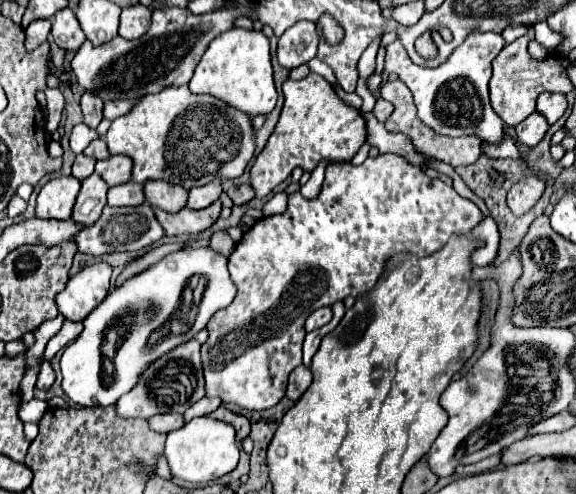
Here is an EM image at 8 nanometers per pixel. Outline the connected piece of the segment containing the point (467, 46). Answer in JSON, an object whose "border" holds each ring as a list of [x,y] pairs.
{"border":[[[470,33],[442,65],[428,69],[412,63],[402,43],[390,43],[386,47],[384,71],[387,74],[396,73],[398,79],[408,85],[414,95],[418,117],[436,133],[448,137],[476,135],[482,143],[498,143],[504,139],[504,129],[500,117],[496,117],[490,107],[488,81],[492,75],[492,61],[504,45],[506,41],[500,33]]]}

